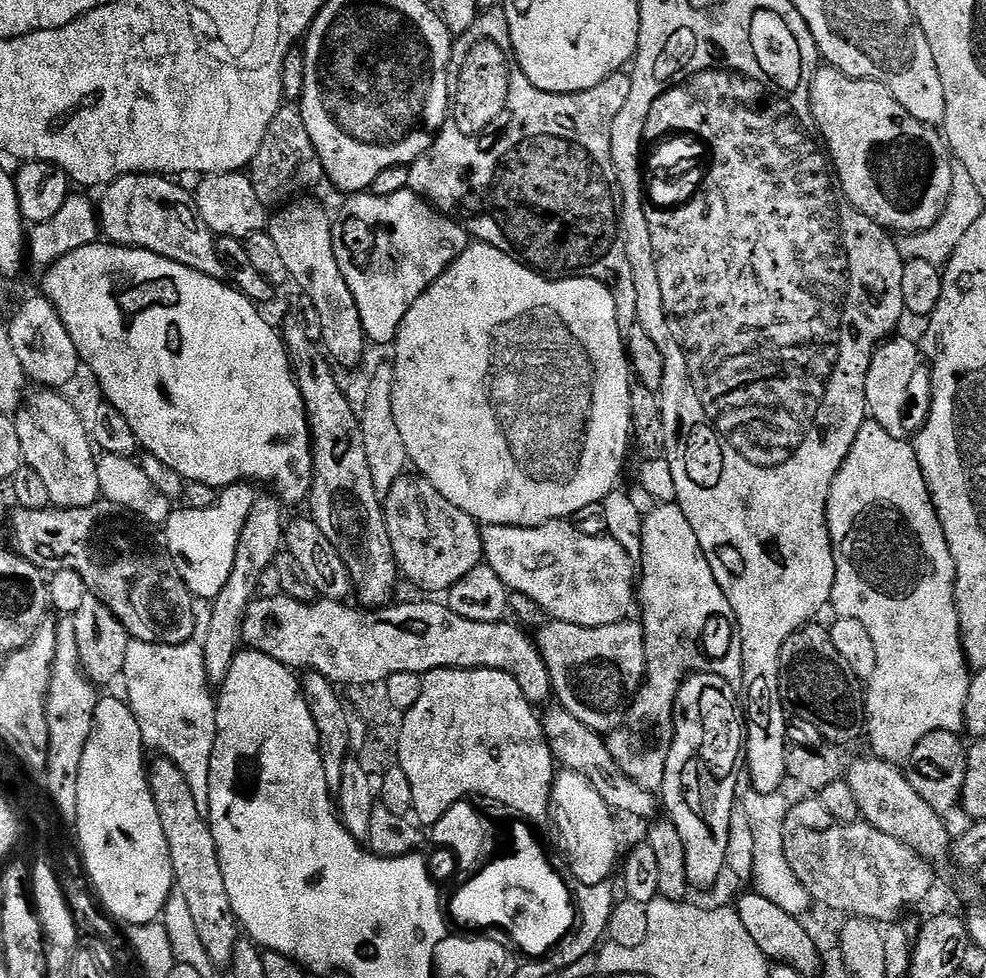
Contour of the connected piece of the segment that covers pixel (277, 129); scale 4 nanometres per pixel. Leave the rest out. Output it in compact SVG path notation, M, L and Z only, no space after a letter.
M281 107L279 114L267 128L266 138L248 168L255 193L267 208L281 205L305 193L302 191L314 187L325 177L320 155L306 130L303 113L299 109L288 107Z

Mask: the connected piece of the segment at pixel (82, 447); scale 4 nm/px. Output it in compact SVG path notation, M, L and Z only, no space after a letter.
M42 388L29 397L27 395L15 413L14 424L23 465L38 472L53 507L81 509L99 501L101 493L95 451L85 424L63 393Z

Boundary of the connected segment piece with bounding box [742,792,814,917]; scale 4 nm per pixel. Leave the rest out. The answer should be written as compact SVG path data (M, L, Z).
M753 793L743 797L742 807L752 823L754 830L754 850L756 851L756 871L754 873L755 891L778 906L784 908L792 916L799 917L808 907L813 907L811 894L798 882L794 870L790 870L790 862L786 862L784 853L784 818L792 807L793 797L781 793Z

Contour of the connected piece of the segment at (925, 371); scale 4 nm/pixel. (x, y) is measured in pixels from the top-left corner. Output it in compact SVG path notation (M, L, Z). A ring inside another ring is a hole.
M889 338L872 353L870 370L866 378L866 402L868 416L894 438L908 440L917 431L918 420L912 416L923 417L926 405L932 394L932 370L921 345L912 340Z

